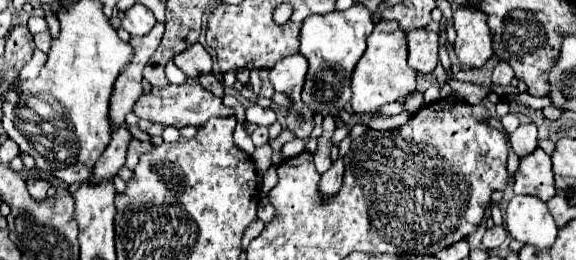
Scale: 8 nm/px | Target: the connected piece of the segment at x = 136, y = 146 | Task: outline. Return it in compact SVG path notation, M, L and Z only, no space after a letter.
M132 139L130 145L128 145L128 155L126 155L124 167L134 169L134 167L136 167L136 161L138 161L138 157L140 157L140 153L144 153L144 151L148 151L148 149L152 149L152 147L154 147L152 143L144 143L144 141Z

